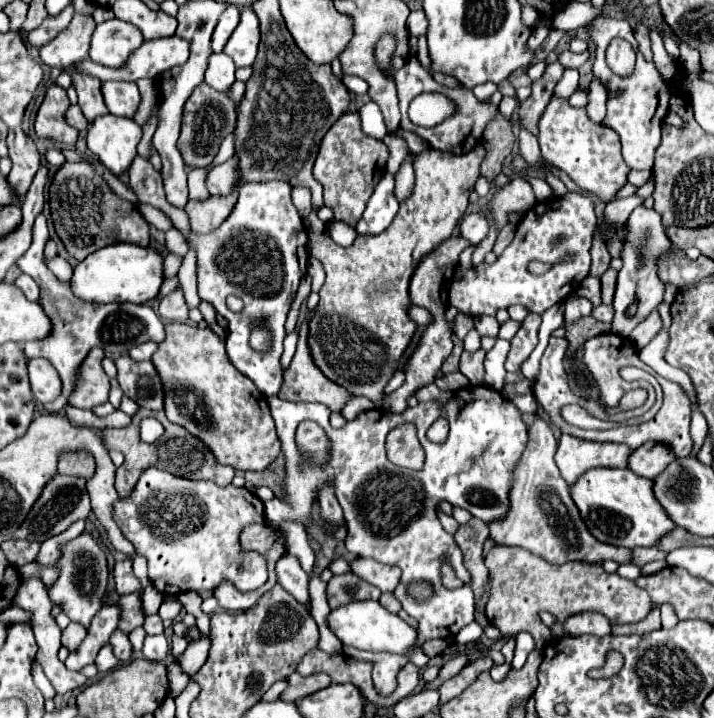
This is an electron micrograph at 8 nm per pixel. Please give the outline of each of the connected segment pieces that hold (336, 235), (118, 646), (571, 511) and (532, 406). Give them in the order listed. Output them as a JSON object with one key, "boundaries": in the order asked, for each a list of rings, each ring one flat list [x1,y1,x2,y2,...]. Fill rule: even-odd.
{"boundaries":[[[332,222,332,228,330,228,330,236,332,236,332,240,336,242,336,244,340,244,340,246,350,246,350,244,354,244,354,240,356,240,356,230,352,228,352,226,348,226,348,224,344,224,344,222]],[[116,630,116,632,110,636,110,646,112,646,112,650,114,650,114,656,116,656,122,664,132,658,132,644,130,644,130,640,128,640,128,636,126,636,124,632,118,632,118,630]],[[540,410,534,412,536,420,528,426,528,446,514,468,514,480,510,486,510,508,506,516,500,520,488,522,490,538,494,544,516,544,526,548,528,552,544,558,546,562,604,562,616,560,618,564,628,564,632,550,614,548,610,544,598,542,588,528,584,526,576,504,570,498,570,486,562,480,554,454,556,454,556,438,550,422,542,416]],[[518,394,518,396,512,396,512,402,516,404,518,410,528,412,528,414,532,414,532,412,538,408,538,402,534,400,532,394]]]}

